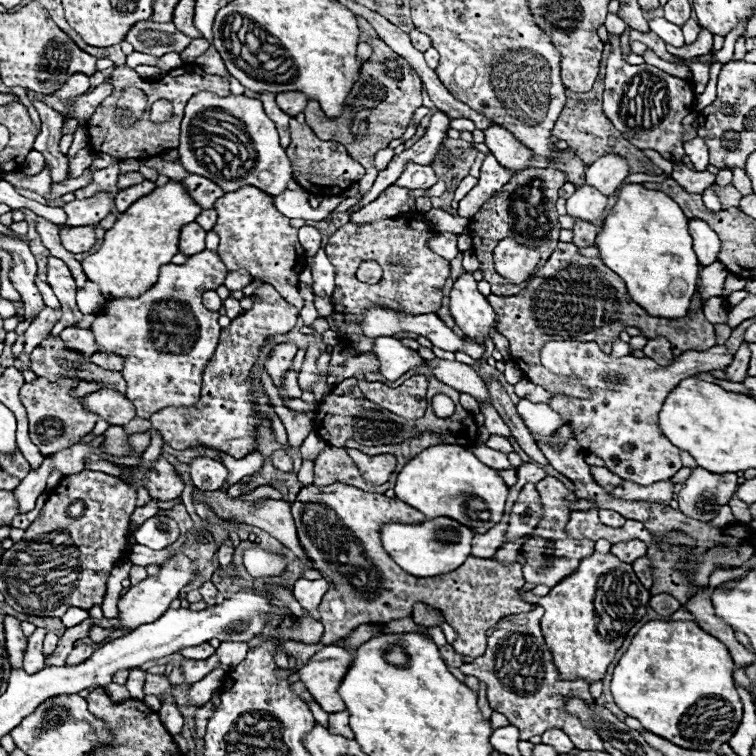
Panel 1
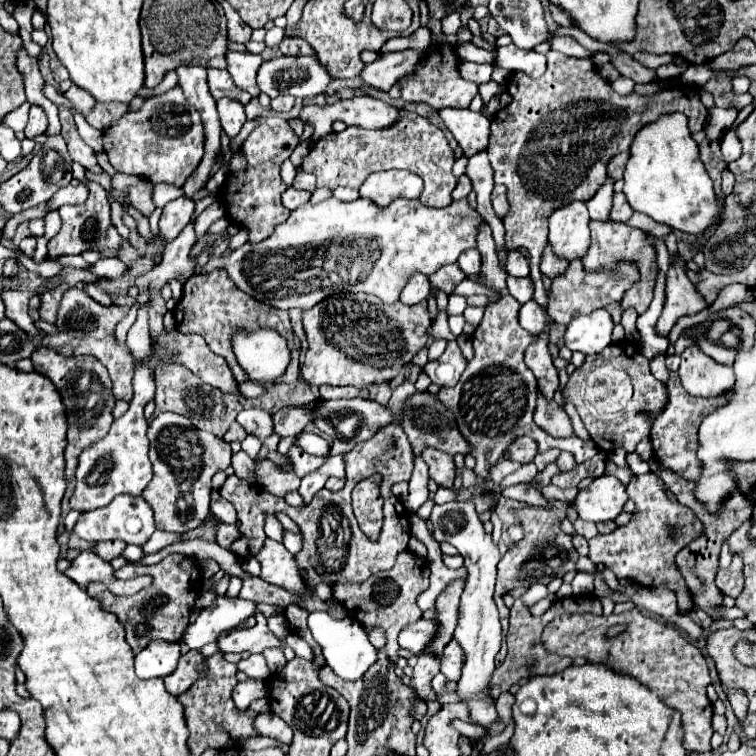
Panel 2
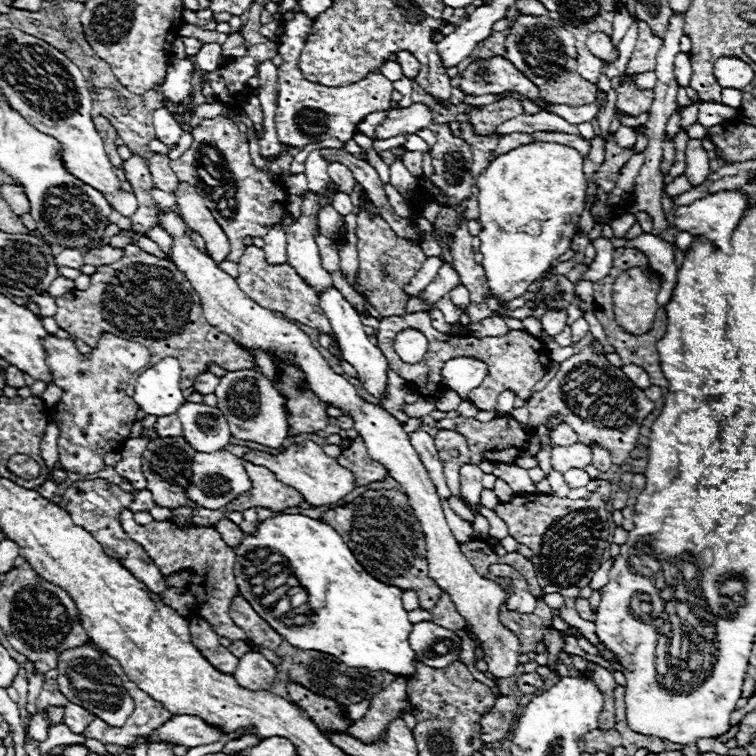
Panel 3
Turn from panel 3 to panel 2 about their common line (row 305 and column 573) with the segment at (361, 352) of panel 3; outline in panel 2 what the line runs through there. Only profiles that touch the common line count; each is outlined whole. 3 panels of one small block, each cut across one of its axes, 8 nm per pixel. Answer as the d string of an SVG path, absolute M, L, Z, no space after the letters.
M596 308L590 316L574 318L564 334L566 346L570 350L580 350L582 354L598 354L612 342L614 320L606 308Z

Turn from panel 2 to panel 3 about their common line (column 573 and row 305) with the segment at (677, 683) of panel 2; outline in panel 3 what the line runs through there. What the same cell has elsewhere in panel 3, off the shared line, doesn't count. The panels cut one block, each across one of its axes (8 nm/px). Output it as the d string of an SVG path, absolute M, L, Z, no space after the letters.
M640 268L620 274L612 286L616 322L632 334L648 332L658 310L658 290L660 276L656 272L652 272L652 280Z

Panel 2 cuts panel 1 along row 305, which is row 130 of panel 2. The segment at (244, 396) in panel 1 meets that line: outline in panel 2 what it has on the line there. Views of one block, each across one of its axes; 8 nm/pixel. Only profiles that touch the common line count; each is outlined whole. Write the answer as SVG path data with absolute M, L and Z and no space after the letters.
M280 114L266 116L262 120L262 124L246 138L246 142L242 146L242 152L248 160L246 170L230 174L218 190L222 204L226 200L226 204L224 204L226 216L232 222L236 222L238 226L242 224L248 228L248 232L250 232L248 242L252 242L252 244L268 238L274 232L274 228L288 218L288 210L280 202L280 194L286 190L286 186L282 184L282 178L280 178L280 164L290 156L290 152L294 150L298 140L300 138L290 130L286 118L282 118Z

